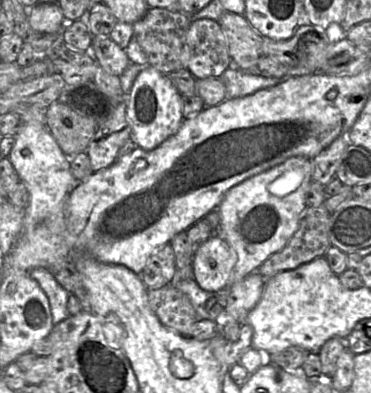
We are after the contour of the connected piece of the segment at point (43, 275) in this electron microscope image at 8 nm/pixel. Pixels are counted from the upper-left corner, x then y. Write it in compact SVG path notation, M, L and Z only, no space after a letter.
M44 267L33 268L28 273L48 297L53 326L67 318L69 316L67 301L70 294L57 282L53 273Z

